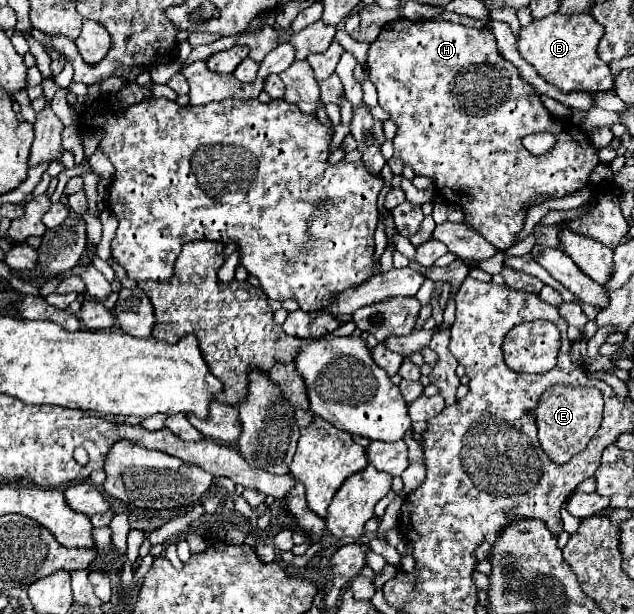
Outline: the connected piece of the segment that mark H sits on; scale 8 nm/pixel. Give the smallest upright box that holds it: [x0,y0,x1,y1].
[367,18,601,250]

